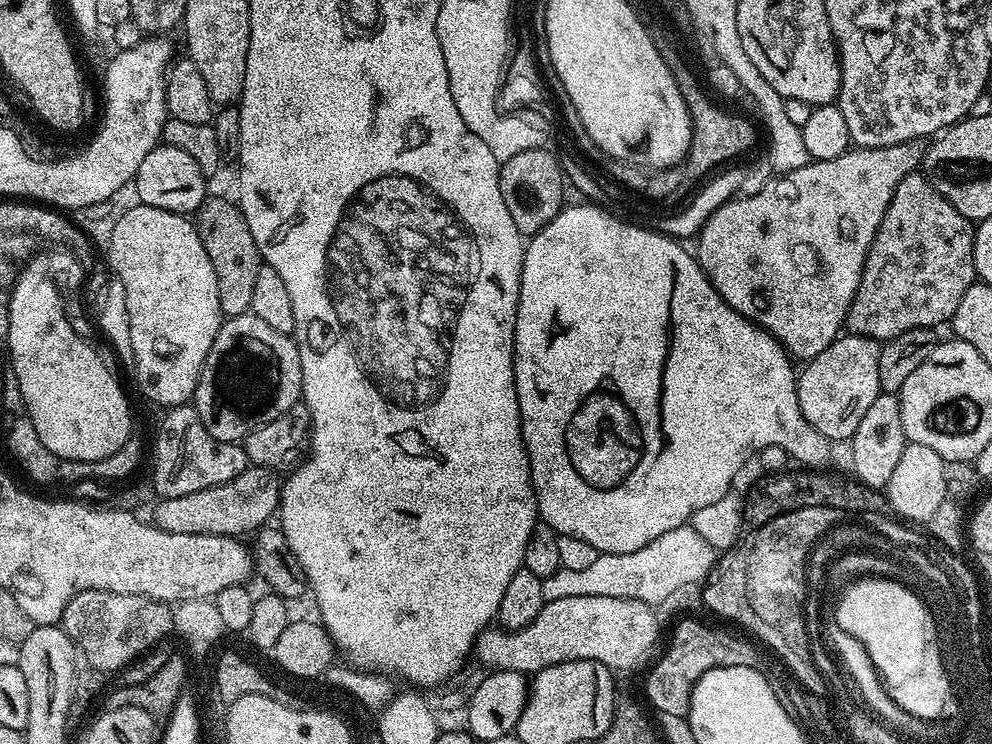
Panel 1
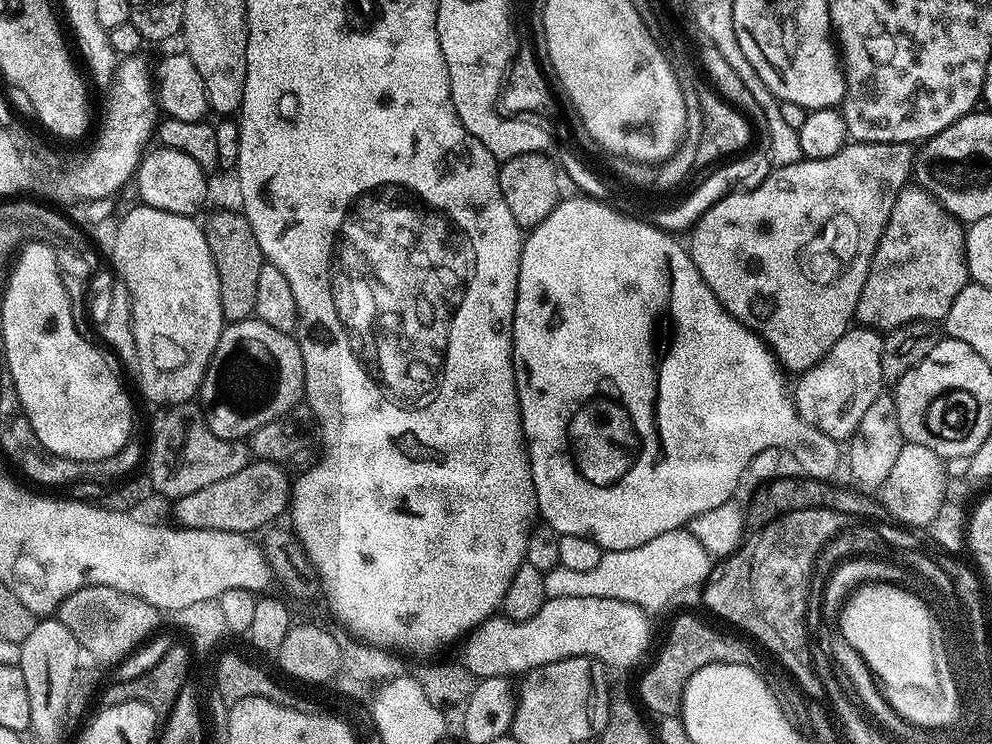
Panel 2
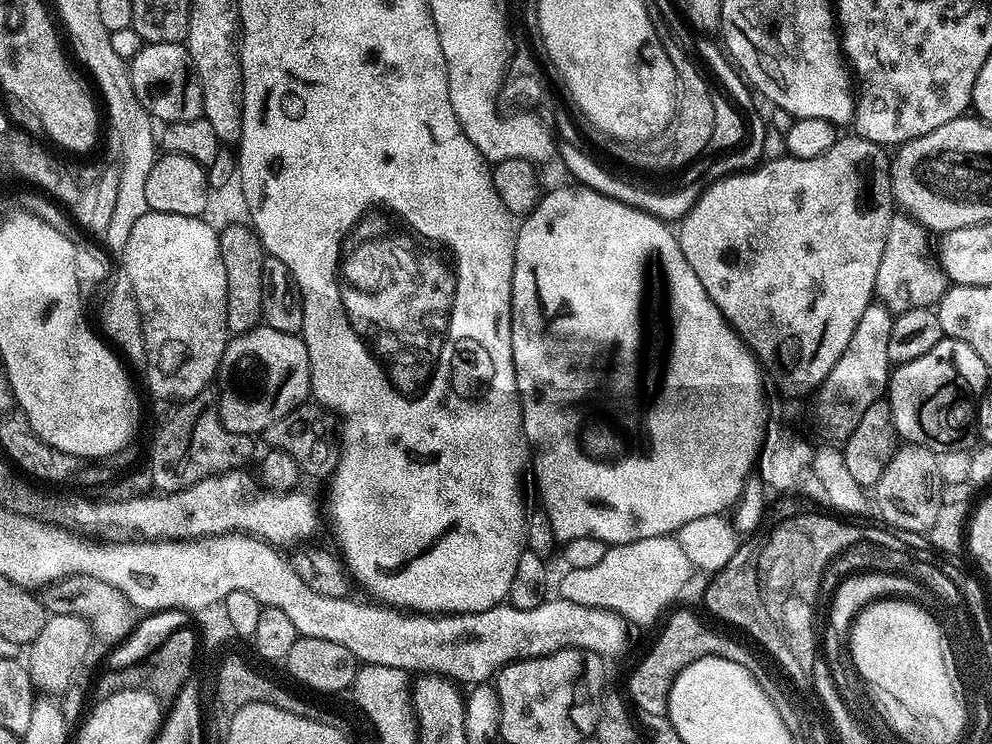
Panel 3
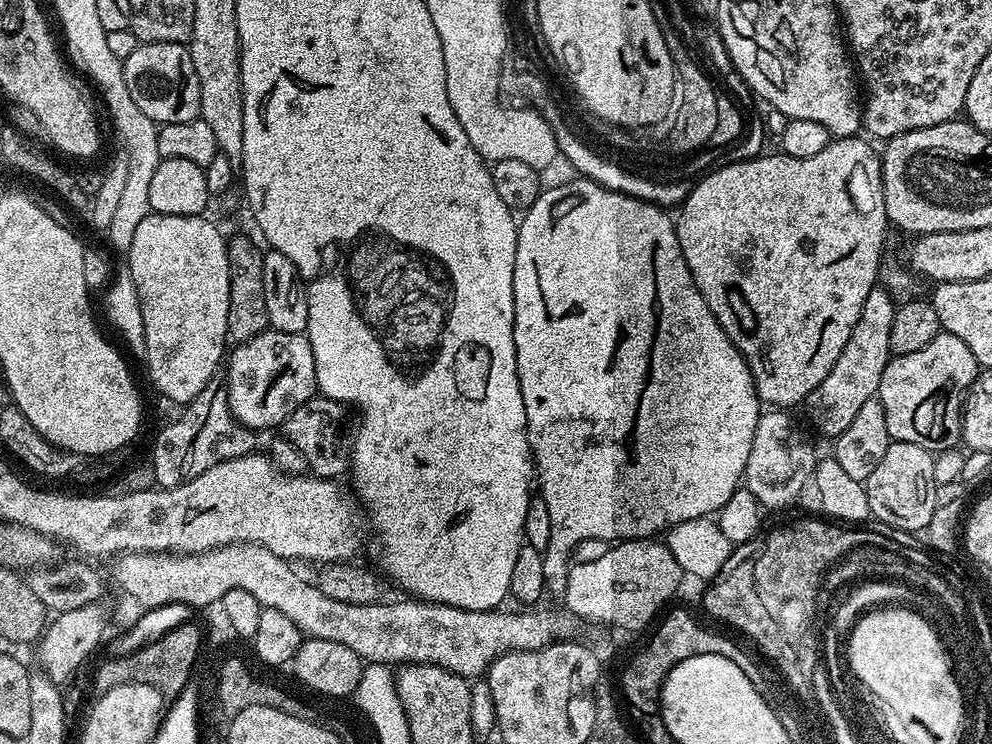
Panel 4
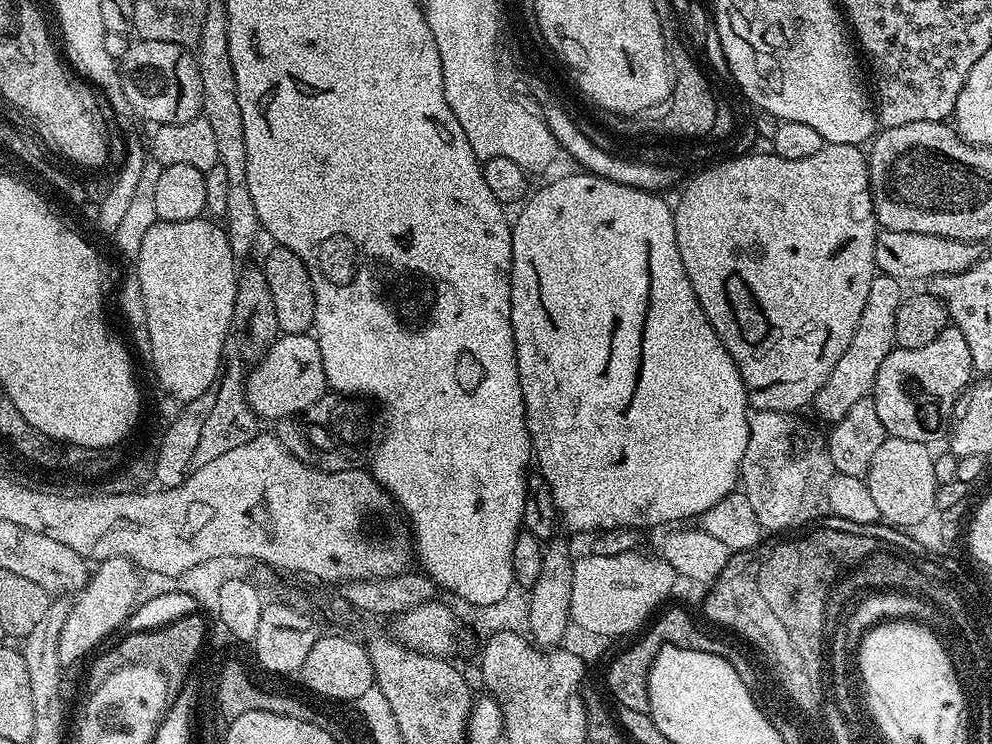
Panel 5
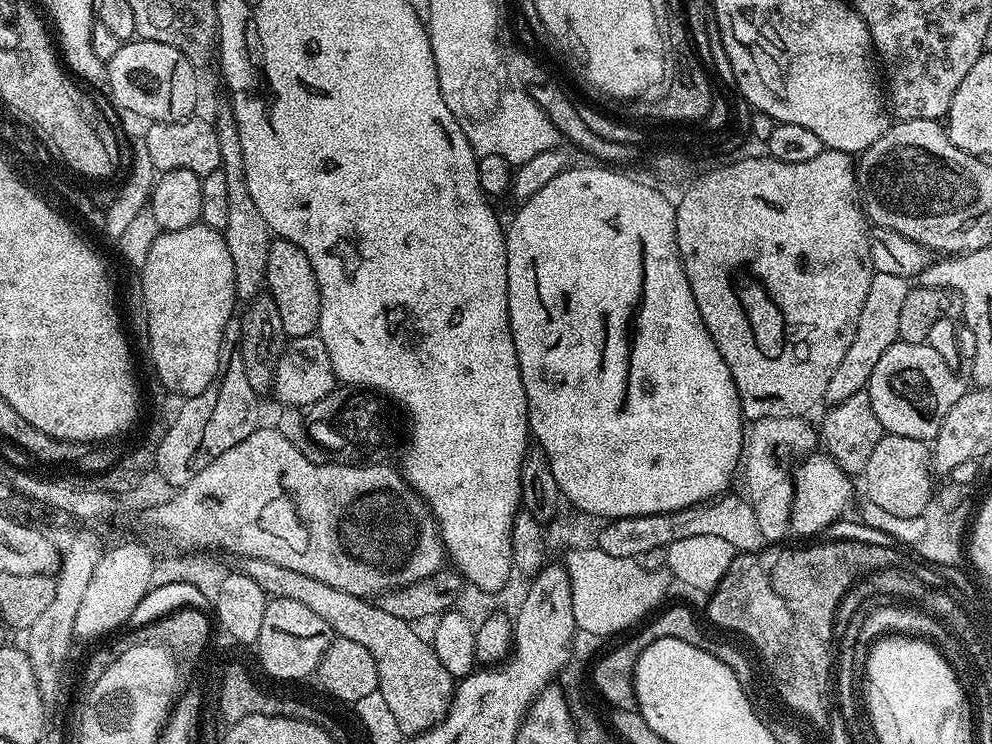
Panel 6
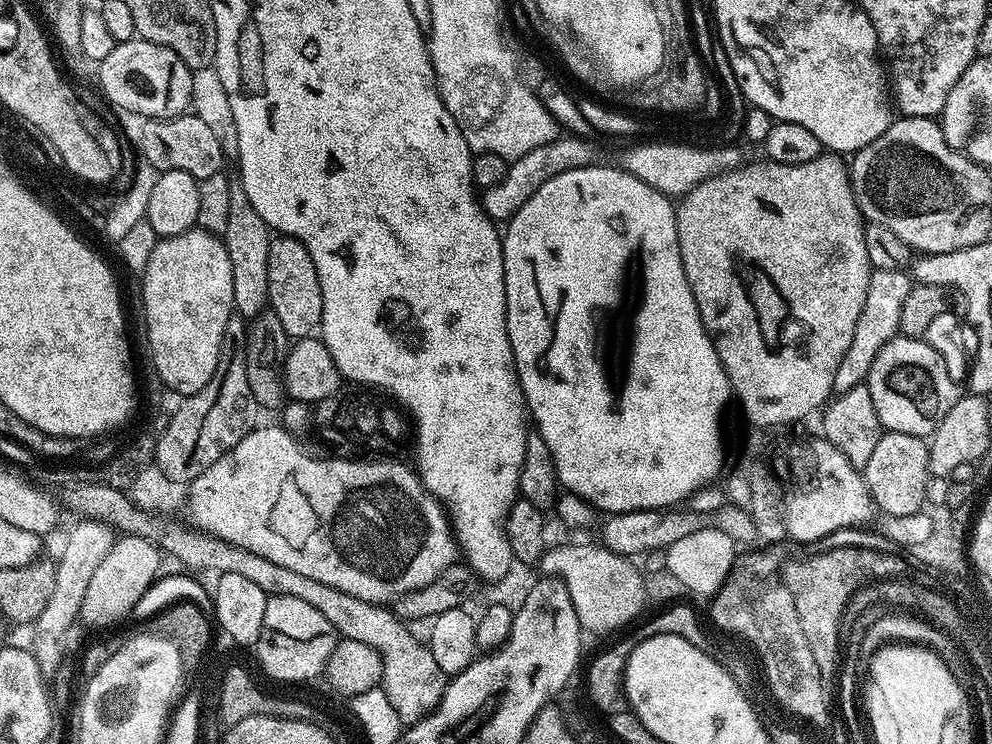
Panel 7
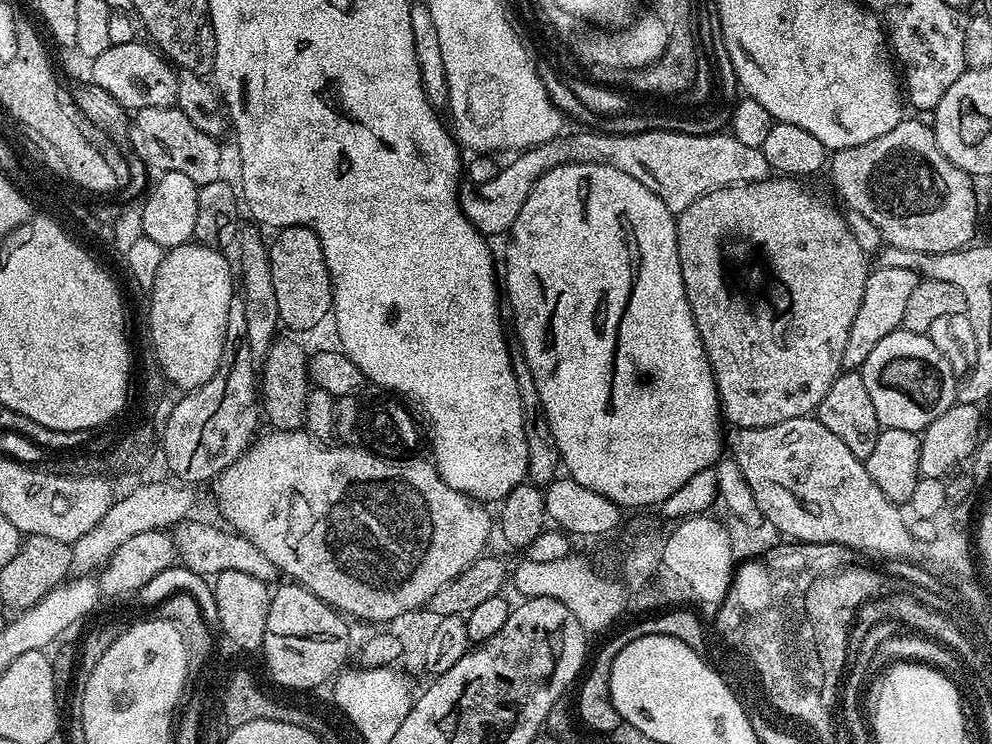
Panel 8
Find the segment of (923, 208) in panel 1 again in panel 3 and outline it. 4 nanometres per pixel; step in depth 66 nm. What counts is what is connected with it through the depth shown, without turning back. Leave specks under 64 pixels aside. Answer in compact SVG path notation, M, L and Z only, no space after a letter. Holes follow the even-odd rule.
M893 215L890 230L886 234L886 250L882 250L882 262L878 262L874 293L875 299L893 314L919 308L935 309L950 287L948 275L934 255L934 244L932 248L928 236L929 229L911 215Z

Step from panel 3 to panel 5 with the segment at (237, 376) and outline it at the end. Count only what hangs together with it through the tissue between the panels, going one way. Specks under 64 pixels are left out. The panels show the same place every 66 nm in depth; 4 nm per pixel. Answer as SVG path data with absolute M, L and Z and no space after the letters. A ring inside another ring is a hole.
M279 335L268 351L255 361L256 368L247 373L244 382L244 397L261 421L280 420L283 416L299 417L318 398L329 391L328 379L322 366L322 354L318 350L315 335Z

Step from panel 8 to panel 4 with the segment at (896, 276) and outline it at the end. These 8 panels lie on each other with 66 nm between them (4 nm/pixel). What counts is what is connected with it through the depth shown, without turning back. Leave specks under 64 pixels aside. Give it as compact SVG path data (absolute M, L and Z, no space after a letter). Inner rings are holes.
M883 286L870 290L866 298L866 306L862 306L862 314L858 314L858 326L854 326L854 334L850 334L850 342L838 354L838 362L822 378L822 382L807 398L806 409L812 424L824 436L835 438L854 422L858 410L862 410L865 402L870 402L880 390L882 374L886 370L892 356L890 350L890 326L894 323L897 305L892 304L888 292Z

